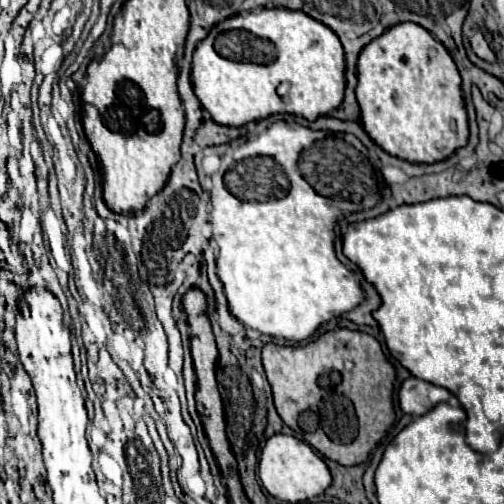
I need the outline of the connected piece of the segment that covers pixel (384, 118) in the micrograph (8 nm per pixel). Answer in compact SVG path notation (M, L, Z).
M398 23L394 27L390 27L388 31L384 31L380 37L376 37L372 43L368 43L362 53L360 53L360 59L358 59L358 85L356 85L356 97L358 97L358 105L360 105L360 121L362 121L362 127L366 129L366 133L370 135L370 139L374 143L378 143L384 151L388 151L390 155L394 157L400 157L400 159L406 159L410 163L436 163L436 161L442 161L446 157L450 157L456 149L464 147L468 143L468 117L466 117L466 107L464 107L464 99L462 99L462 77L456 69L456 63L452 61L450 53L446 51L446 47L438 41L438 39L432 39L430 31L426 31L424 27L416 25L416 23Z

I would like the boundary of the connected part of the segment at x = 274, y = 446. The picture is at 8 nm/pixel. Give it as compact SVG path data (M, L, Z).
M272 435L266 441L266 447L262 449L260 455L260 465L258 465L258 473L262 479L264 489L286 503L302 503L302 501L310 501L318 495L322 495L330 483L332 483L332 475L328 465L322 461L322 457L318 457L314 453L314 449L290 435Z

